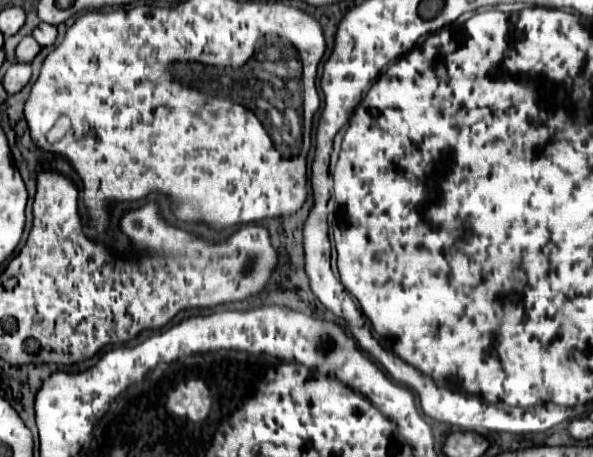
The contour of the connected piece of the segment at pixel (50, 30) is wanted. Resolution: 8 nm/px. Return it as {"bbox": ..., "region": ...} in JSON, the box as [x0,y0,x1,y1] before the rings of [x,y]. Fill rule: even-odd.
{"bbox":[32,24,56,46],"region":[[[38,24],[36,28],[34,28],[34,32],[32,32],[32,36],[34,36],[34,40],[38,40],[38,44],[40,46],[52,46],[54,44],[54,40],[56,40],[56,26],[52,26],[52,24]]]}

